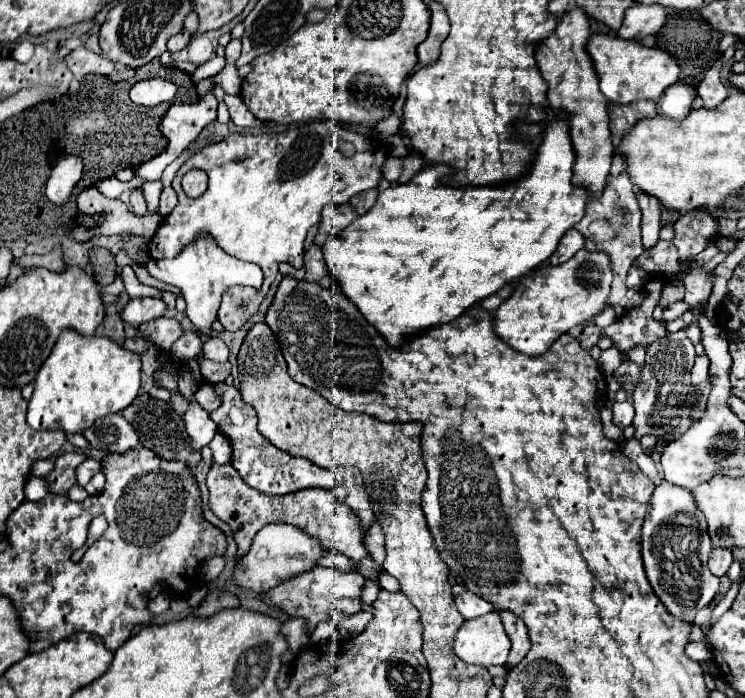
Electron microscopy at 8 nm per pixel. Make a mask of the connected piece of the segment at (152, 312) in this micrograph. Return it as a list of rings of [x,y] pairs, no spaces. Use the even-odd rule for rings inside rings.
[[[130,299],[128,305],[122,309],[120,317],[124,323],[132,325],[132,327],[138,327],[142,323],[148,323],[152,319],[158,319],[162,317],[166,311],[166,305],[162,299]]]

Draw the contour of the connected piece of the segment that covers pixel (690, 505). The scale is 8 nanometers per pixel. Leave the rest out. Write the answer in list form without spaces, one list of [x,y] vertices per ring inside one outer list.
[[[666,481],[654,489],[650,511],[642,527],[642,559],[646,577],[658,599],[666,605],[668,613],[692,625],[696,613],[710,605],[718,593],[720,581],[710,573],[710,569],[706,569],[712,541],[708,537],[704,515],[696,509],[694,497],[690,495],[690,491],[674,487]]]

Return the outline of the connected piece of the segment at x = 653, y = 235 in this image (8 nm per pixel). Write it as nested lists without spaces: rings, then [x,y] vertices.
[[[638,193],[638,203],[642,211],[642,245],[644,249],[652,249],[660,239],[660,203],[646,195]]]

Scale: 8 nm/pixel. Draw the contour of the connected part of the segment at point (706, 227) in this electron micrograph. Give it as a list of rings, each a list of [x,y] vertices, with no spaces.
[[[706,211],[686,213],[672,227],[676,231],[674,245],[678,247],[682,259],[696,257],[700,251],[704,251],[716,233],[716,221]]]

